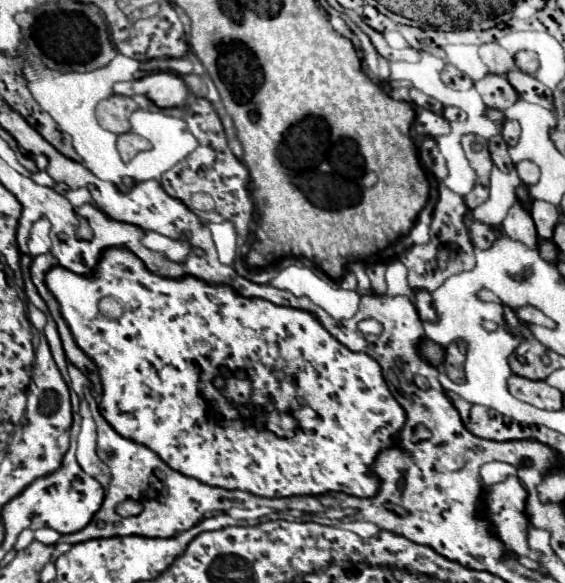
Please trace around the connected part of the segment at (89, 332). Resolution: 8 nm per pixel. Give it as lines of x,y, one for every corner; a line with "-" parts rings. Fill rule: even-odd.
110,247
110,249
104,249
104,251
102,251
102,255
100,255
100,261
98,261
98,263
96,263
96,267
94,267
94,269
92,269
92,273
90,273
90,275
78,275
78,273
72,273
72,271
70,271
70,269
64,269
64,267
60,267
60,265
56,265
56,267
52,267
52,269
50,269
50,271
48,271
48,273
46,273
46,285
48,285
48,289
50,289
50,291
52,291
52,295
54,295
54,297
56,297
56,301
58,301
58,303
60,303
60,313
62,313
62,317
64,317
64,319
66,319
66,323
68,323
68,327
70,327
70,331
72,331
72,335
74,335
74,341
76,341
76,345
78,345
78,347
80,347
80,349
82,349
82,351
84,351
84,353
86,353
86,355
88,355
88,357
90,357
90,359
92,359
92,361
94,361
94,363
96,363
96,367
98,367
98,373
100,373
100,381
102,381
102,399
100,399
100,403
98,403
98,405
100,405
100,413
102,413
102,417
104,417
104,419
106,419
106,421
108,421
108,423
110,423
110,425
112,425
112,429
114,429
114,431
116,431
116,433
120,433
120,435
122,435
122,437
126,437
126,439
132,439
132,441
136,441
136,443
142,443
142,445
146,445
146,447
148,447
148,449
152,449
152,451
154,451
154,453
156,453
156,455
158,455
158,457
160,457
160,459
162,459
162,461
164,461
164,463
168,463
168,465
170,465
170,467
172,467
172,469
176,469
176,471
178,471
178,473
182,473
182,475
186,475
186,477
194,477
194,479
198,479
198,481
200,481
200,483
208,483
208,485
210,485
210,487
222,487
222,489
230,489
230,491
234,491
234,489
240,489
240,491
248,491
248,493
254,493
254,495
258,495
258,497
296,497
296,495
310,495
310,497
318,497
318,495
324,495
324,493
328,493
328,491
340,491
340,493
346,493
346,495
354,495
354,497
376,497
376,493
378,493
378,491
380,491
380,481
376,481
376,477
372,477
372,461
376,461
376,453
380,453
380,449
388,449
388,445
392,445
392,437
396,437
396,433
400,433
400,429
402,429
402,427
404,427
404,421
406,421
406,413
404,413
404,409
402,409
402,407
400,407
400,405
398,405
398,401
396,401
396,399
394,399
394,397
392,397
392,393
390,393
390,389
388,389
388,385
386,385
386,381
384,381
384,377
382,377
382,371
380,371
380,365
378,365
378,361
376,361
376,359
372,359
372,357
368,357
368,353
356,353
356,351
350,351
350,349
344,349
344,345
340,345
340,341
336,341
336,339
334,339
334,337
332,337
332,335
330,335
330,333
328,333
328,331
326,331
326,329
324,329
324,325
320,325
320,321
316,321
316,317
312,317
312,313
308,313
308,311
304,311
304,309
292,309
292,307
282,307
282,305
274,305
274,303
270,303
270,301
266,301
266,299
256,299
256,297
252,297
252,299
244,299
244,297
242,297
242,295
238,295
238,293
236,293
236,291
234,291
234,289
232,289
232,287
228,287
228,285
204,285
204,281
200,281
200,279
198,279
198,277
180,277
180,279
168,279
168,277
160,277
160,275
156,275
156,273
152,273
152,271
150,271
150,269
148,269
148,267
146,267
146,265
144,265
144,261
140,261
140,257
136,257
136,255
134,255
134,253
132,253
132,251
130,251
130,249
128,249
128,247
-
104,297
114,297
114,299
116,299
116,301
118,301
118,303
120,303
120,305
122,305
122,309
124,309
124,313
122,313
122,317
120,317
120,319
108,319
108,317
104,317
104,315
100,315
100,311
98,311
98,303
100,303
100,299
104,299
-
220,365
224,365
224,367
228,367
228,369
220,369
220,373
218,373
218,375
216,375
216,377
214,377
214,387
216,387
216,389
218,389
218,391
220,391
220,393
224,393
224,397
228,397
228,401
232,401
232,405
236,405
236,409
240,409
240,417
256,417
256,419
264,419
264,413
262,413
262,411
260,411
260,409
256,409
256,411
254,411
254,407
260,407
260,405
262,405
262,407
264,407
264,409
266,409
266,413
268,413
268,415
274,415
274,413
272,413
272,405
268,405
268,403
266,403
266,397
268,397
268,395
272,395
272,397
276,397
276,409
282,409
282,407
280,407
280,399
278,399
278,395
282,395
282,397
288,397
288,399
290,399
290,401
288,401
288,407
290,407
290,415
292,415
292,417
294,417
294,419
296,419
296,421
298,421
298,429
296,429
296,433
294,433
294,435
292,435
292,437
278,437
278,435
276,435
276,433
274,433
274,431
270,431
270,427
266,427
266,425
262,425
262,423
256,423
256,421
252,421
252,423
250,423
250,421
244,421
244,419
240,419
240,417
238,417
238,413
236,413
236,409
234,409
234,407
232,407
232,405
228,405
228,403
226,403
226,401
224,401
224,397
220,397
220,399
218,399
218,401
216,401
216,409
218,409
218,413
220,413
220,415
222,415
222,419
220,419
220,421
212,421
212,419
210,419
210,417
208,417
208,407
206,407
206,403
204,403
204,401
202,401
202,395
200,395
200,393
198,393
198,375
200,375
200,377
206,377
206,379
212,379
212,375
214,375
214,367
220,367
-
232,367
238,367
238,369
242,369
242,371
246,371
246,373
248,373
248,377
250,377
250,379
252,379
252,383
254,383
254,393
252,393
252,385
248,385
248,377
244,377
244,373
236,373
236,371
230,371
230,369
232,369
-
292,379
296,379
296,383
298,383
298,389
296,389
296,391
290,391
290,381
292,381

